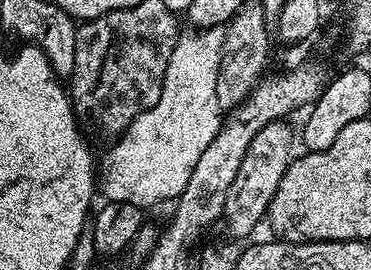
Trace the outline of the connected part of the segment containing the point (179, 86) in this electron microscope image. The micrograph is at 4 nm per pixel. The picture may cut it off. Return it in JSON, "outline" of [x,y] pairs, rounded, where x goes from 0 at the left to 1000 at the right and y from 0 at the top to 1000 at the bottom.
{"outline":[[[563,96],[558,104],[528,104],[507,126],[507,119],[488,122],[474,148],[474,174],[458,207],[458,237],[447,237],[447,281],[437,311],[437,356],[426,356],[426,385],[415,385],[415,400],[404,400],[394,415],[383,415],[350,459],[350,474],[334,485],[310,515],[313,544],[291,570],[291,593],[275,607],[275,719],[280,704],[280,733],[294,748],[348,748],[380,770],[402,770],[418,748],[442,748],[472,741],[482,733],[485,715],[501,696],[501,681],[512,667],[512,637],[523,637],[523,607],[534,607],[534,589],[544,581],[544,563],[555,563],[555,548],[566,548],[566,519],[577,519],[588,504],[593,470],[598,463],[598,411],[588,385],[588,296],[593,293],[593,226],[598,222],[598,193],[604,189],[604,115],[606,100]]]}

